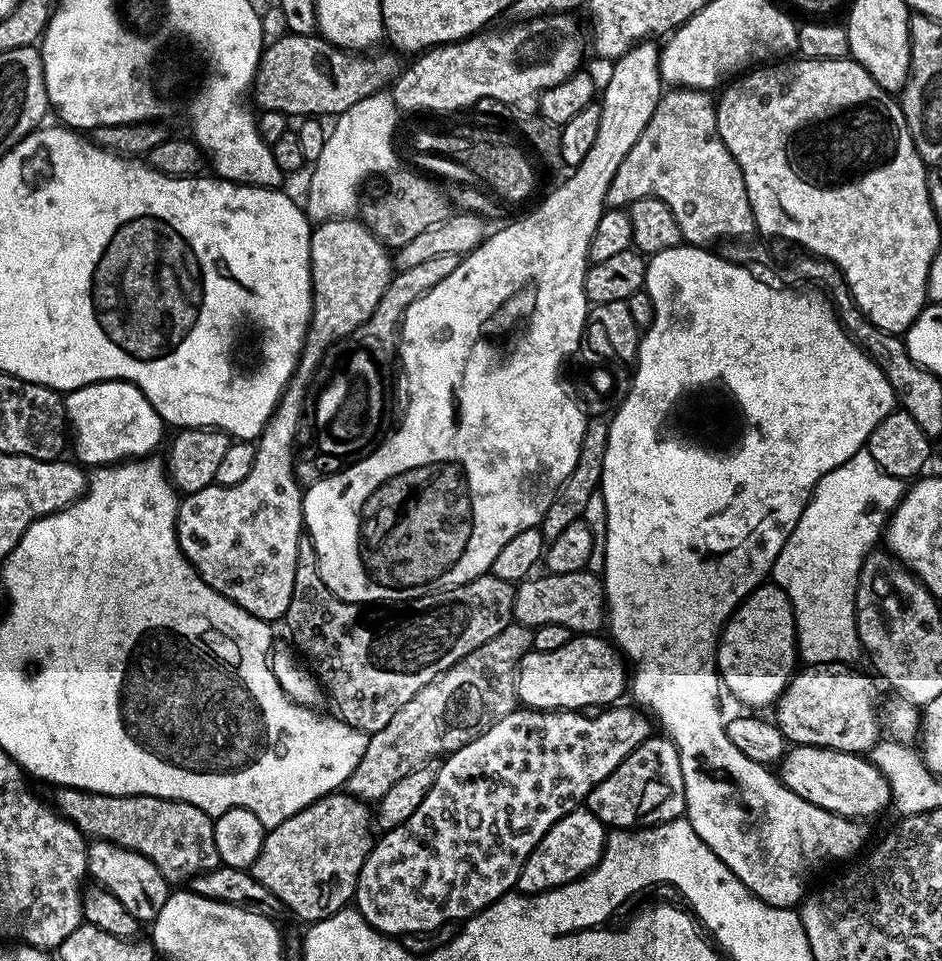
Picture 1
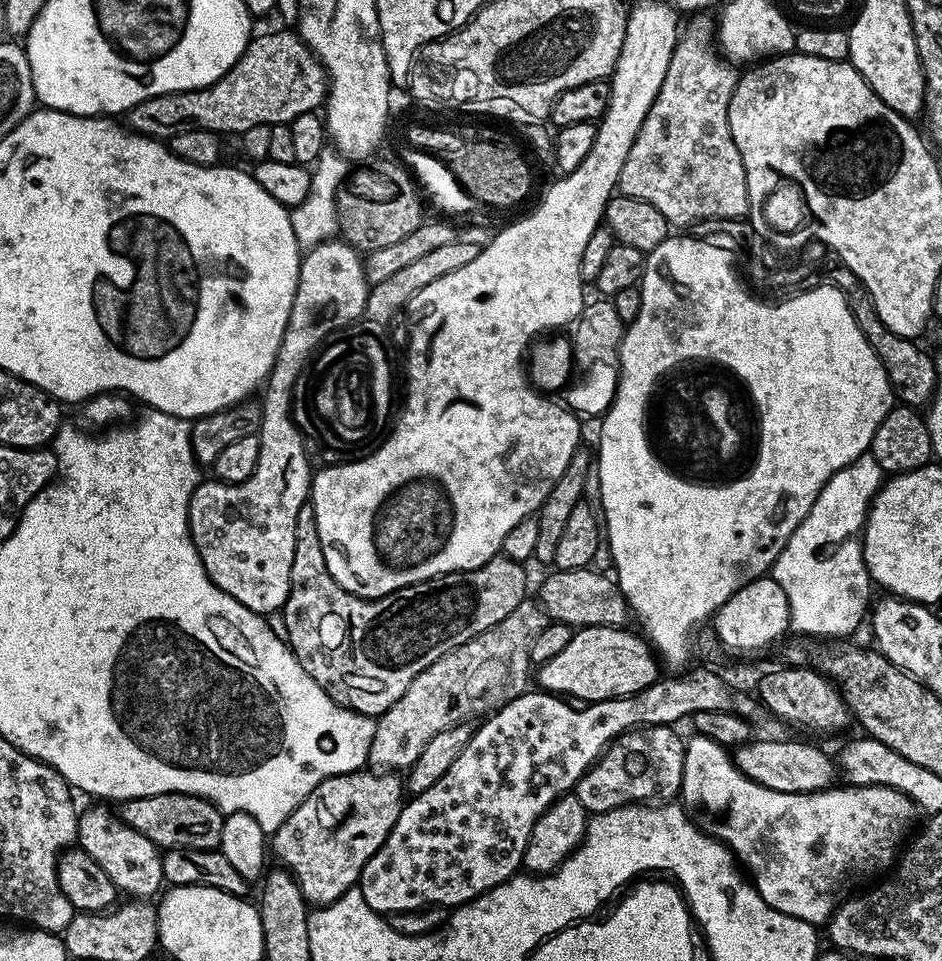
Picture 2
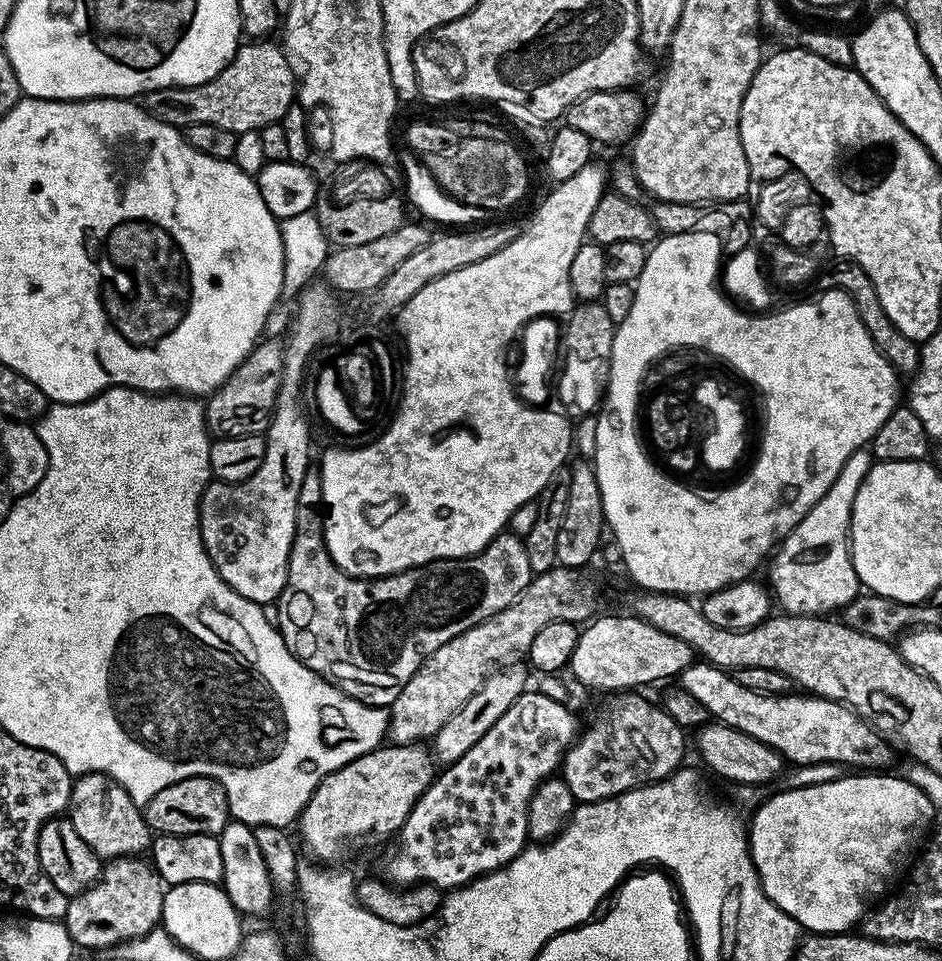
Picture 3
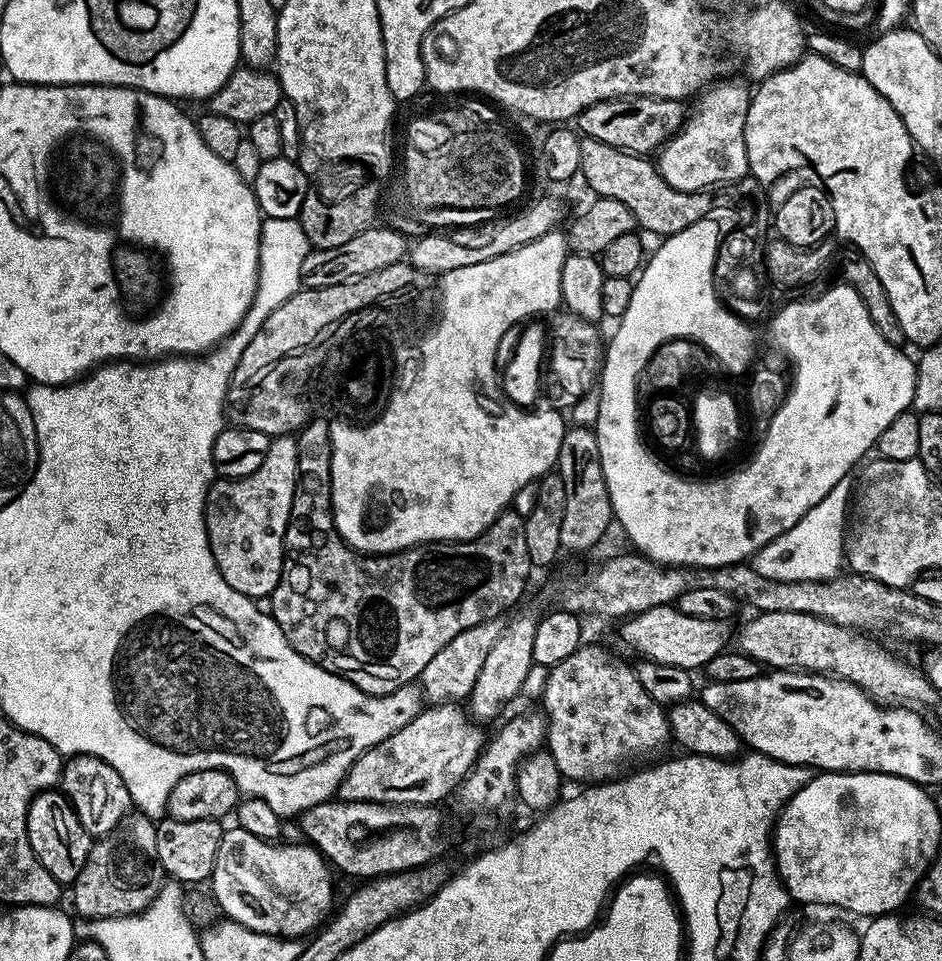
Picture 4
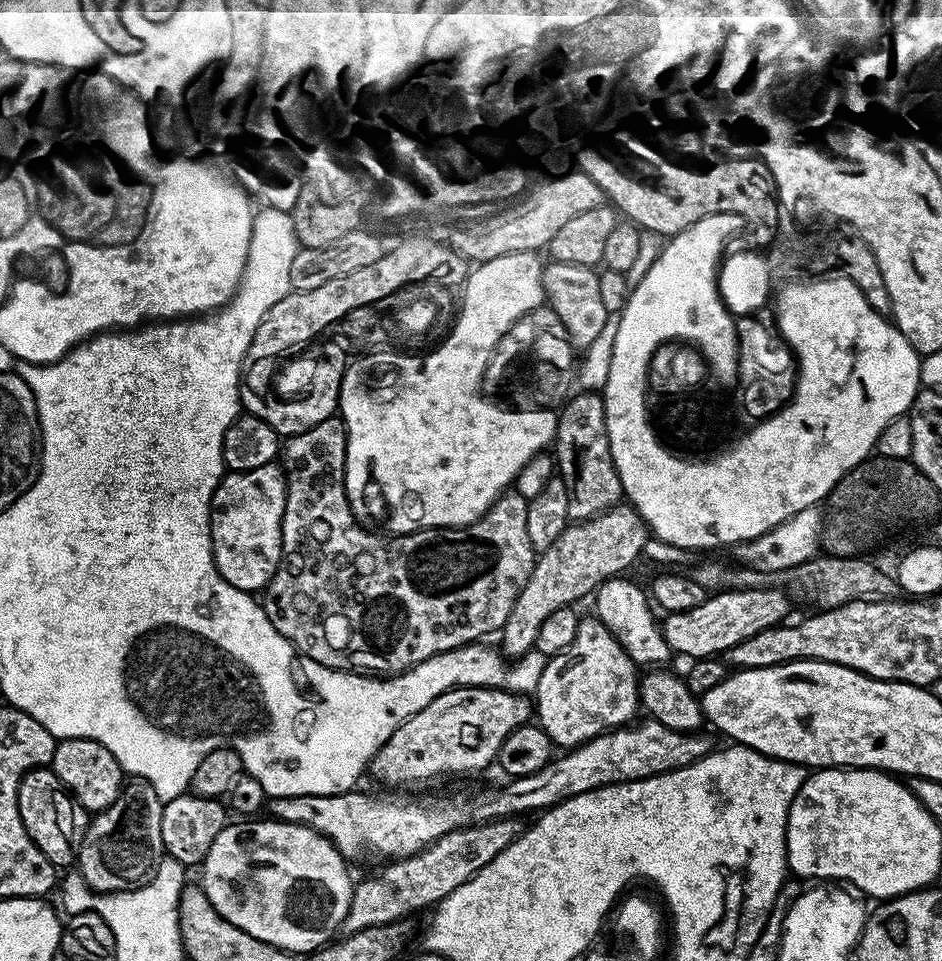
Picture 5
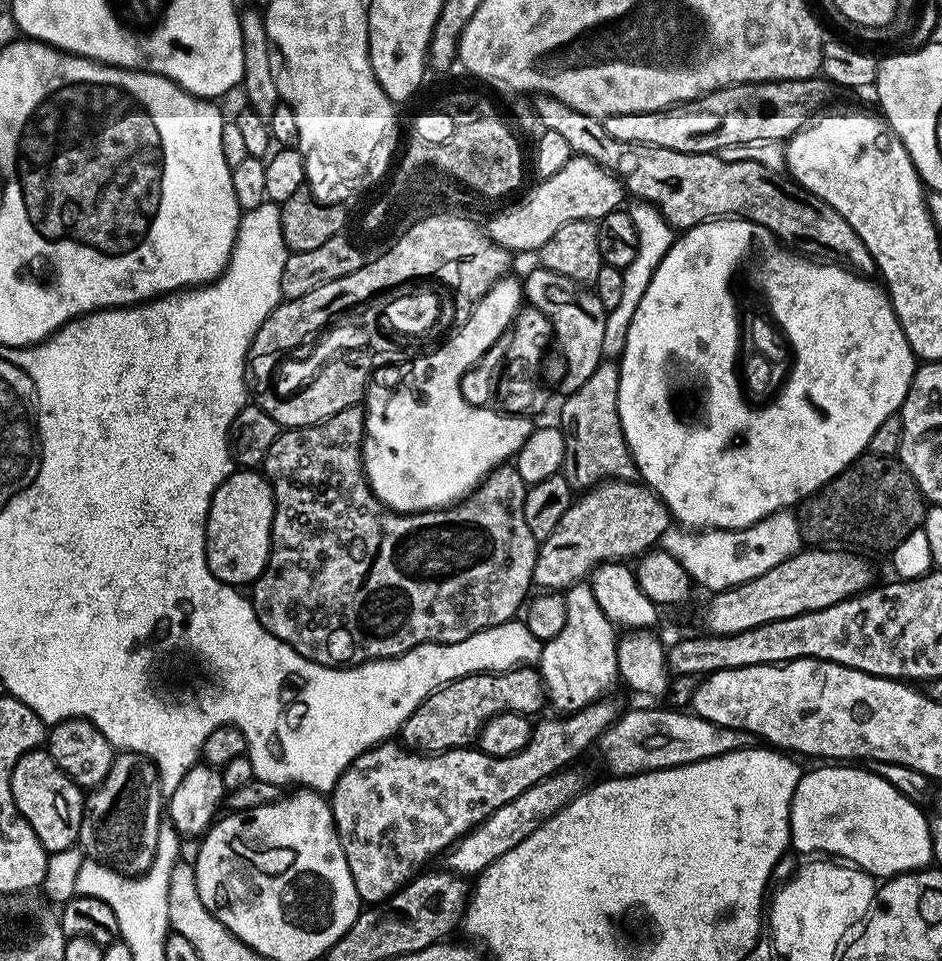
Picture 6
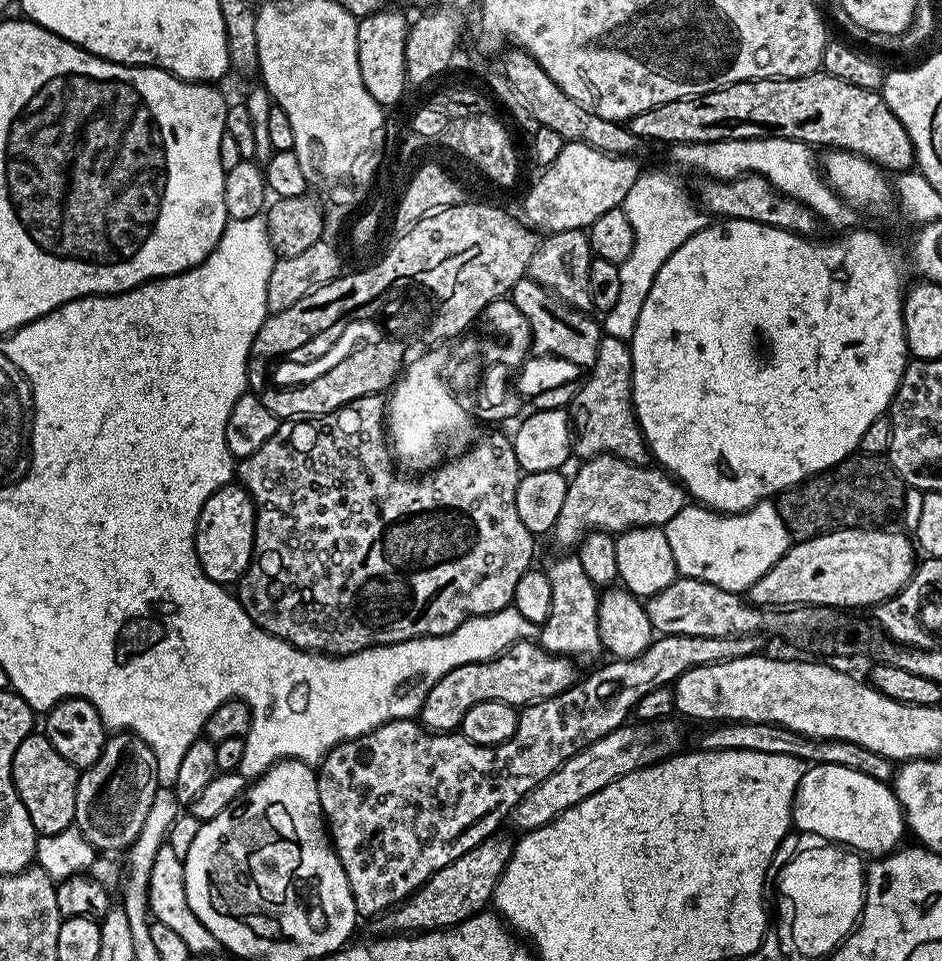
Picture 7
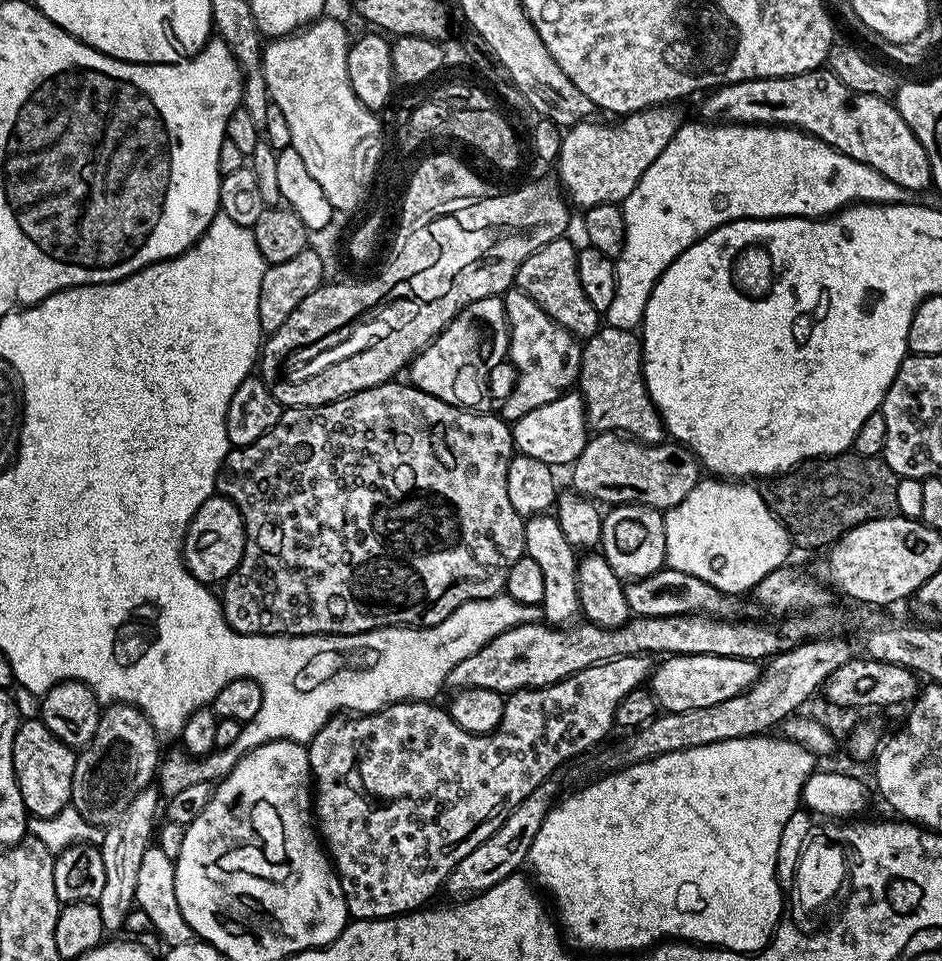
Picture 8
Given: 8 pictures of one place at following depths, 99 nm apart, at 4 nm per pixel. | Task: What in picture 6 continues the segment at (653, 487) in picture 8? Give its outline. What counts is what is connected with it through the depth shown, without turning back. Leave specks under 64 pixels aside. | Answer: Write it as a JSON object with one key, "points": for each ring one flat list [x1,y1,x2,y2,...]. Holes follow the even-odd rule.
{"points":[[601,480,592,488,581,491,573,499,566,514,562,514,554,534,539,541,532,575,533,585,540,590,567,590,573,584,579,584,588,578,598,564,612,561,628,562,655,549,663,541,664,532,669,526,668,508,647,484,636,480]]}

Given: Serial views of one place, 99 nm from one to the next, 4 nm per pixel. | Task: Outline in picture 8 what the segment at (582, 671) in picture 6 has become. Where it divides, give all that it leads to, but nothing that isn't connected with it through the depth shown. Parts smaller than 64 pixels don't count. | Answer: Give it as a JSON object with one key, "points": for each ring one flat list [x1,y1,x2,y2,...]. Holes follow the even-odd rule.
{"points":[[545,514,525,519,524,551,527,556,534,558,534,562,538,562,538,567,542,569,542,579,546,585,546,590,542,594,543,619,553,626,564,626,575,621,581,615,576,573,578,552,566,540,566,535,562,532,562,526,559,525,555,515]]}

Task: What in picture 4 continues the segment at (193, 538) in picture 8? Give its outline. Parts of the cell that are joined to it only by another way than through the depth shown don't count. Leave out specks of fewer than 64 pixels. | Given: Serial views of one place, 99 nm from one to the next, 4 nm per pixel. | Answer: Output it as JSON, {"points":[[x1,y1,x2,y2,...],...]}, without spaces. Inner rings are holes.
{"points":[[289,434,273,439,270,450,266,450,266,459,262,461,262,466,258,466,258,470,254,470,254,474,237,480,216,478,208,488,204,503,204,521,210,550,214,554,214,562,222,578,226,578,226,582,230,582,230,586,234,586,238,594,253,598,261,598,260,596,268,598,278,586,284,569,284,535,290,518,290,506,294,502,294,486,297,478,298,446,296,436]]}

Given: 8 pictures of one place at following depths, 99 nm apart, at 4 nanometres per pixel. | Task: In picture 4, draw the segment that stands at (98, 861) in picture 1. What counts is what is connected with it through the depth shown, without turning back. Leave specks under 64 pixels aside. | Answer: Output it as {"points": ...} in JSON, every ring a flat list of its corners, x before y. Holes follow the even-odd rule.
{"points":[[79,755,65,759,60,774,62,791,78,814,78,822,94,838,103,838,112,832,122,818,133,811,134,805,131,794,126,790,126,782,102,758,97,756]]}

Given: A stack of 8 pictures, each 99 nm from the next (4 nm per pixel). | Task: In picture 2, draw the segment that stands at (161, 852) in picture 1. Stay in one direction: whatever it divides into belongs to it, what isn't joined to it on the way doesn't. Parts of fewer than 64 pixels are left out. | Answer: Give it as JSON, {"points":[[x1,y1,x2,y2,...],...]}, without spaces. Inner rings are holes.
{"points":[[163,792,153,796,139,796,125,800,119,805,118,815,138,834,144,834,157,848,206,848,216,850,220,847,220,835,224,825,225,813,219,812,206,798,185,792]]}

